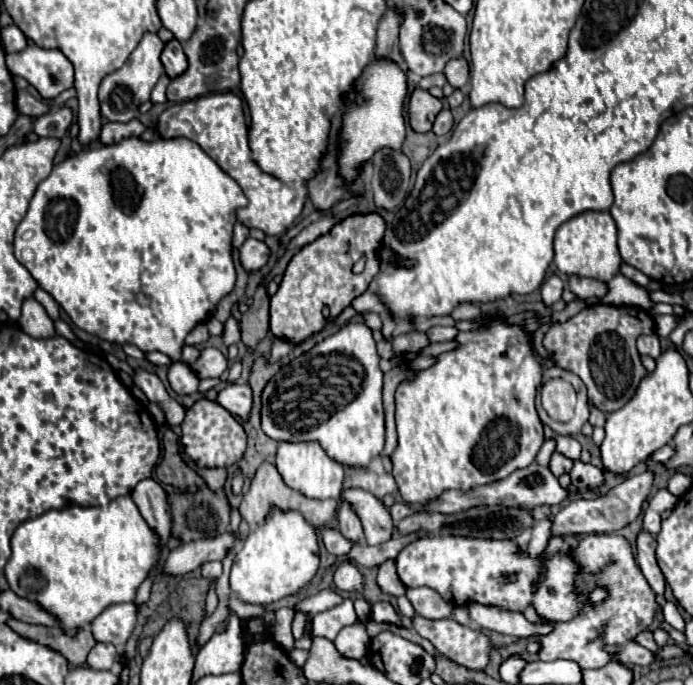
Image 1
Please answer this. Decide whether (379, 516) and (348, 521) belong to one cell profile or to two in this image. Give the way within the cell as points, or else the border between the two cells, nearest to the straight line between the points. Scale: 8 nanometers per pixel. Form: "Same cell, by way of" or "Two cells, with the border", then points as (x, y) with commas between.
Two cells, with the border (341, 501), (349, 503), (351, 509), (355, 511), (357, 517), (361, 520), (361, 525), (364, 529), (363, 541)

